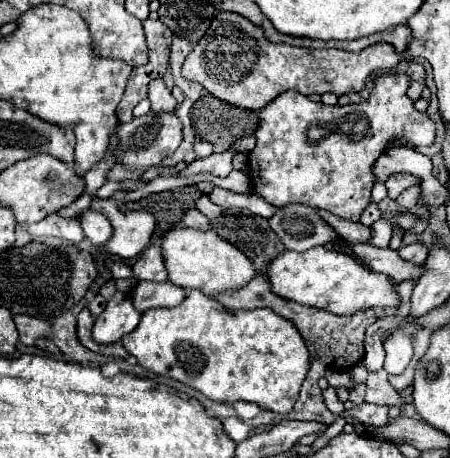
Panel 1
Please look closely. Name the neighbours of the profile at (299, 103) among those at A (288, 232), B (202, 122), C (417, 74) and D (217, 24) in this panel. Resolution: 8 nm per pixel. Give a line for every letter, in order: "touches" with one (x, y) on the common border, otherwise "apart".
A: touches (299, 204)
B: touches (257, 123)
C: touches (407, 85)
D: touches (281, 93)

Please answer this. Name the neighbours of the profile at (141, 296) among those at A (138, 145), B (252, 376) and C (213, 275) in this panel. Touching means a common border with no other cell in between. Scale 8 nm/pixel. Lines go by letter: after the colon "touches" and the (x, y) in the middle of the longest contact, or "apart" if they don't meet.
A: apart
B: touches (167, 307)
C: touches (176, 284)

